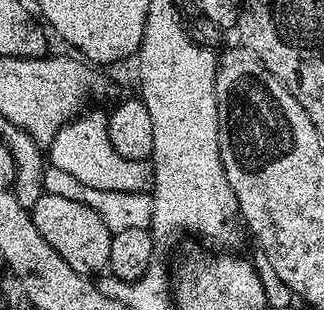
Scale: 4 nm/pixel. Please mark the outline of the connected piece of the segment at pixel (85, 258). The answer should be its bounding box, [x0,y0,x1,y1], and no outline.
[29,192,112,275]

